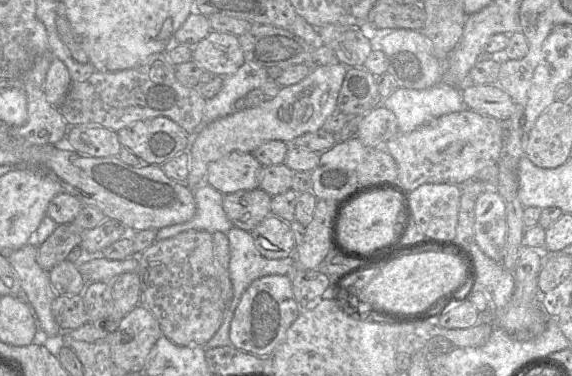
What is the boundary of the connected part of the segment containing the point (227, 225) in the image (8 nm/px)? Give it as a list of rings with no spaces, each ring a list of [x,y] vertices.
[[[206,183],[193,190],[196,202],[196,214],[193,219],[157,230],[156,241],[174,237],[191,229],[211,234],[216,231],[226,234],[233,227],[224,212],[222,206],[224,195],[221,192]]]

